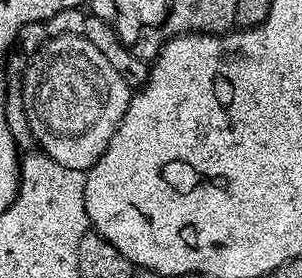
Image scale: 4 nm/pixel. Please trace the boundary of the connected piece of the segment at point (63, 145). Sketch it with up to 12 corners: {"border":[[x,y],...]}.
{"border":[[51,36],[21,81],[33,143],[86,172],[130,105],[85,36]]}

